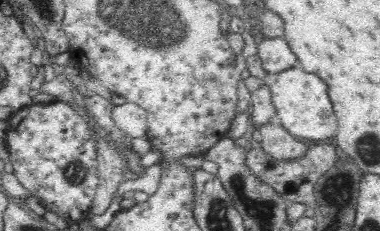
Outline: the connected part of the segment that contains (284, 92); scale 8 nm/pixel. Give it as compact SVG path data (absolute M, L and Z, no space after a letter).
M291 68L269 77L272 101L277 111L277 121L292 135L304 137L304 139L328 139L336 135L336 115L330 103L328 85L306 71Z

